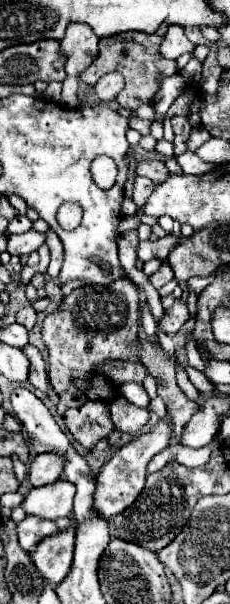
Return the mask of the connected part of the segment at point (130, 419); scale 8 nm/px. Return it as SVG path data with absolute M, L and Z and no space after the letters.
M118 396L110 406L110 420L112 424L120 430L120 432L138 432L150 418L146 408L134 406L132 402L128 402L124 396Z

